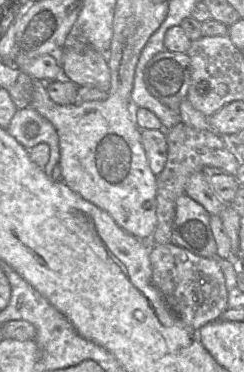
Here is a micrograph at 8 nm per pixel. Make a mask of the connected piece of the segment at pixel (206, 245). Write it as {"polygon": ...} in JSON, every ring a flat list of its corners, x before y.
{"polygon":[[186,194,176,200,171,243,202,257,214,258,217,254,209,213]]}

